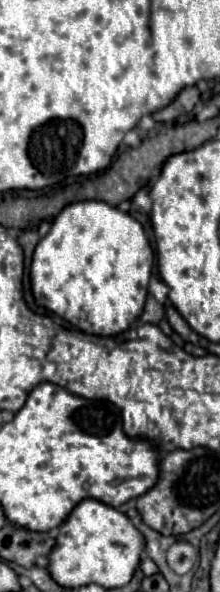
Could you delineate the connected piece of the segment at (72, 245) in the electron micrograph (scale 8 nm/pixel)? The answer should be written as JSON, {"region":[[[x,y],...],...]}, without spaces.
{"region":[[[75,202],[61,210],[31,260],[35,304],[61,316],[77,330],[115,336],[143,312],[153,268],[153,250],[139,220],[105,202]]]}

